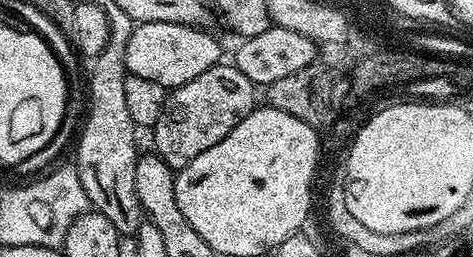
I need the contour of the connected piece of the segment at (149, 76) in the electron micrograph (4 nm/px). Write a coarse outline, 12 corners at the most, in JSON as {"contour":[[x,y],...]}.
{"contour":[[139,23],[126,70],[173,89],[218,66],[222,47],[187,23]]}

